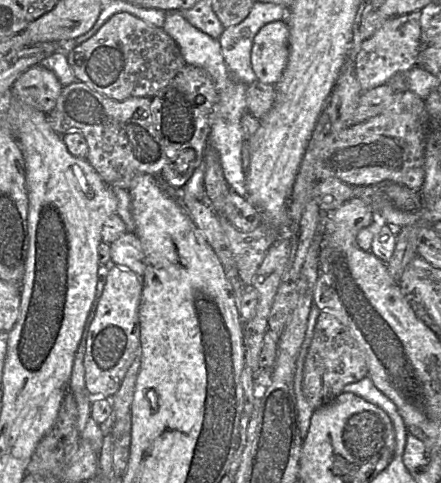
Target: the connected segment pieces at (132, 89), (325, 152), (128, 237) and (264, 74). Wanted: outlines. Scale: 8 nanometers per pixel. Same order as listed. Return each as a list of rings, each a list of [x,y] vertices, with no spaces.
[[[128,13],[113,15],[94,36],[70,51],[67,60],[78,81],[117,101],[138,97],[153,98],[187,65],[179,46],[162,27],[148,24]]]
[[[396,90],[390,104],[379,115],[365,122],[349,126],[324,138],[317,146],[314,174],[317,182],[338,178],[351,186],[377,183],[398,183],[420,193],[425,178],[425,144],[421,130],[425,113],[424,100],[412,91]]]
[[[125,233],[110,244],[112,264],[130,269],[142,277],[145,273],[145,255],[135,233]]]
[[[285,20],[263,26],[254,38],[251,65],[257,80],[276,85],[287,66],[290,52],[290,30]]]

